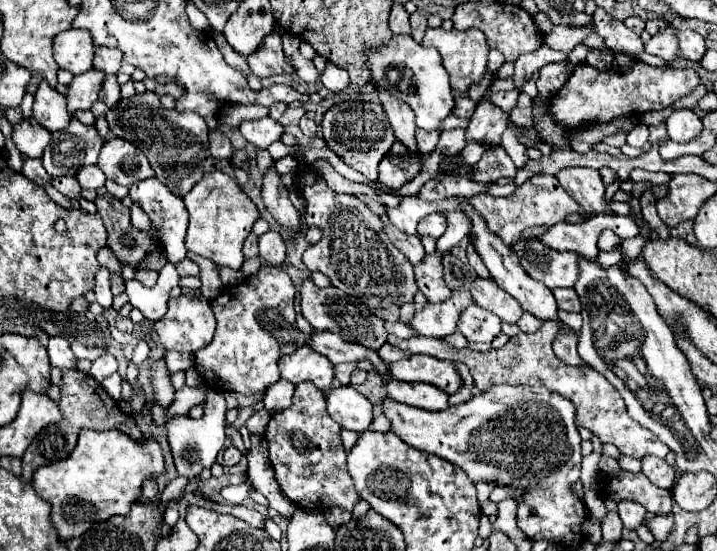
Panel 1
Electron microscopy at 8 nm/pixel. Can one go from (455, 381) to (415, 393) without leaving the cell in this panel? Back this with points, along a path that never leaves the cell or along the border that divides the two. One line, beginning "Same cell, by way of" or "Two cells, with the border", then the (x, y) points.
Two cells, with the border (387, 380), (414, 383), (424, 382), (433, 386), (437, 386), (438, 389), (441, 389), (443, 390), (443, 392), (446, 392), (450, 395)

